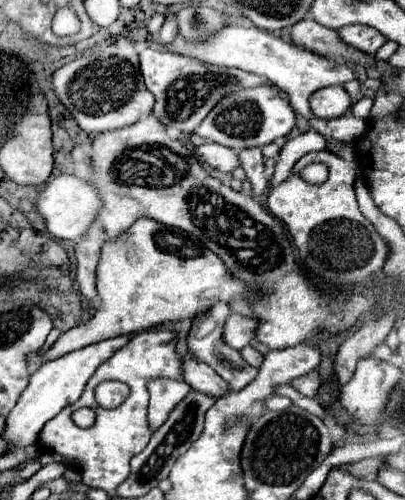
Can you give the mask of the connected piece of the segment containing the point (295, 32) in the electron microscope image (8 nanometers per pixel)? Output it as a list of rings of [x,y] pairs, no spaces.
[[[306,16],[302,22],[296,22],[290,28],[290,36],[292,36],[294,44],[304,46],[306,50],[312,50],[322,56],[340,56],[340,58],[344,58],[348,62],[356,62],[356,64],[372,62],[372,58],[368,54],[362,54],[362,52],[346,46],[338,38],[336,30],[314,22],[310,16]]]

